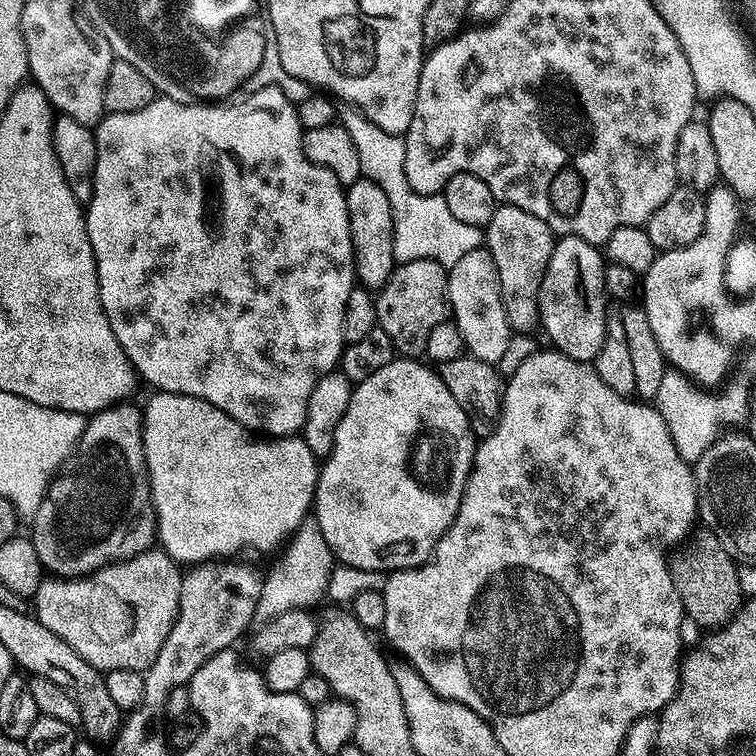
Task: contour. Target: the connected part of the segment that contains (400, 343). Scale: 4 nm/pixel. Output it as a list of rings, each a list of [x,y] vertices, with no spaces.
[[[433,260],[397,263],[383,288],[375,293],[376,323],[379,328],[386,330],[401,357],[423,357],[432,331],[449,319],[448,274],[449,269],[445,265]]]

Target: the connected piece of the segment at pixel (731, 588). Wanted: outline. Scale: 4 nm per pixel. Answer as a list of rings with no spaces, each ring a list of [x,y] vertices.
[[[707,530],[699,531],[693,531],[671,553],[668,569],[674,582],[674,590],[678,590],[687,616],[694,618],[701,629],[715,630],[727,624],[740,608],[742,603],[739,586],[740,568],[737,561],[726,550],[726,546],[718,542],[714,533]]]

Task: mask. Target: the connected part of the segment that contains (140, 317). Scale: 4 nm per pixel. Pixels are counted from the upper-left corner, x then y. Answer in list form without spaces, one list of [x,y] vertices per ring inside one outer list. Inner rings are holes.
[[[256,88],[252,90],[245,100],[240,100],[237,104],[232,102],[193,102],[183,104],[177,100],[167,98],[157,98],[150,102],[150,106],[142,106],[142,110],[130,110],[126,114],[110,112],[105,115],[99,124],[95,125],[96,134],[96,165],[94,166],[94,178],[92,179],[92,201],[86,206],[86,219],[88,222],[88,237],[90,246],[94,250],[96,259],[96,273],[98,274],[98,286],[100,287],[100,301],[102,310],[110,322],[110,330],[114,330],[114,338],[122,346],[122,350],[128,356],[132,367],[136,369],[137,377],[148,384],[153,384],[153,389],[162,392],[177,392],[186,394],[194,398],[202,398],[218,410],[230,414],[244,428],[253,434],[263,434],[268,438],[277,436],[295,436],[301,431],[306,422],[306,402],[310,402],[310,390],[318,386],[318,378],[322,378],[327,372],[333,371],[340,363],[340,353],[344,351],[345,339],[342,334],[342,318],[346,314],[346,298],[350,298],[350,290],[357,283],[356,263],[354,262],[354,246],[350,238],[350,218],[346,210],[346,198],[344,197],[346,188],[326,170],[326,166],[312,164],[310,158],[302,150],[302,138],[304,129],[300,127],[300,119],[296,113],[296,105],[282,94],[282,90],[277,88]]]

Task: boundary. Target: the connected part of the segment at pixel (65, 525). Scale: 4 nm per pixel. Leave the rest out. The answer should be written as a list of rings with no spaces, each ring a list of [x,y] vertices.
[[[132,402],[114,404],[95,413],[85,423],[80,441],[61,464],[48,485],[42,506],[31,517],[30,539],[38,550],[45,573],[56,578],[91,576],[107,564],[128,560],[153,547],[156,535],[156,510],[152,506],[152,488],[148,484],[148,463],[144,461],[144,413]]]

